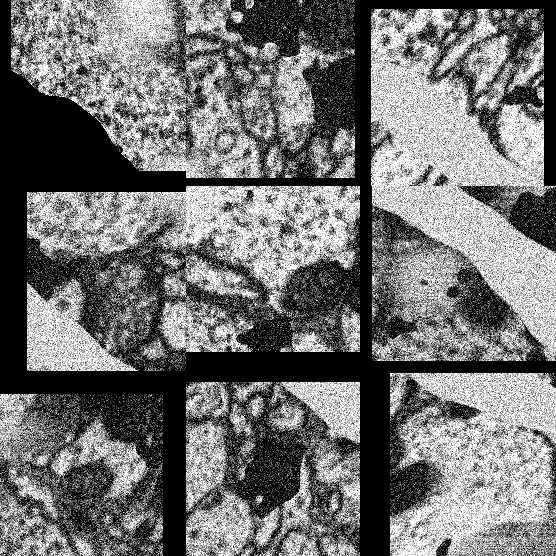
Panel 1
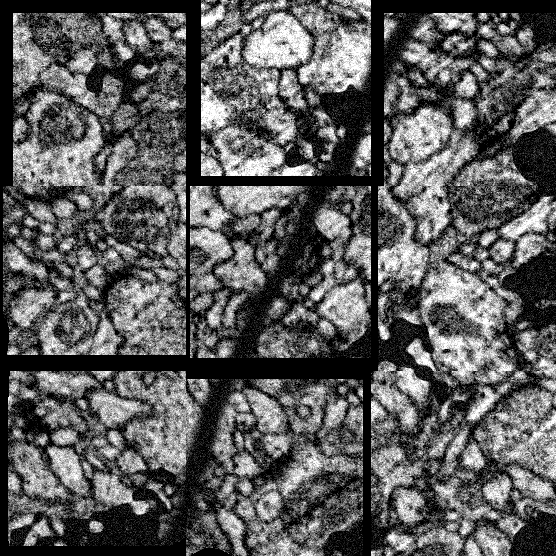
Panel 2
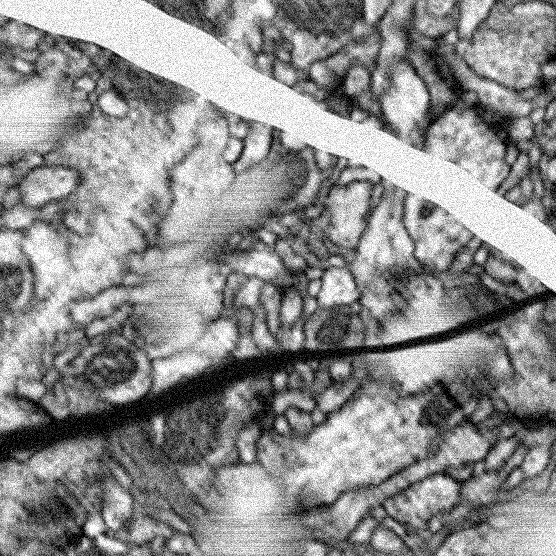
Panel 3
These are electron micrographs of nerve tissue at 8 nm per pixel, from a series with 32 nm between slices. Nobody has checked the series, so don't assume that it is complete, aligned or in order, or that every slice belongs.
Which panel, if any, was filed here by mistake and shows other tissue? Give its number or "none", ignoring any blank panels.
1

